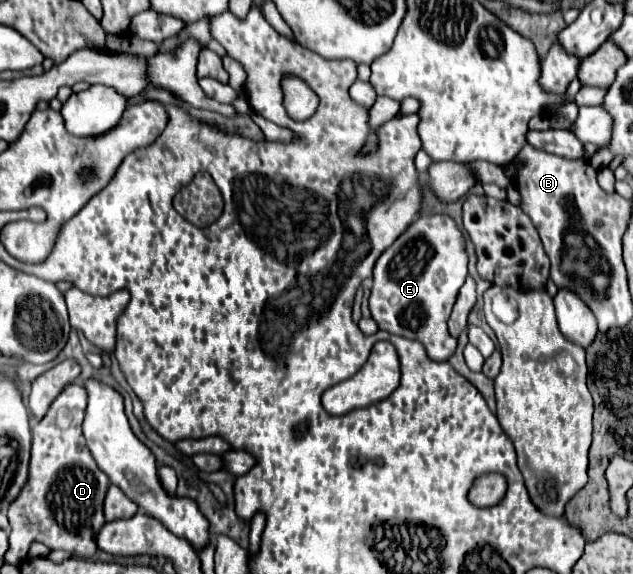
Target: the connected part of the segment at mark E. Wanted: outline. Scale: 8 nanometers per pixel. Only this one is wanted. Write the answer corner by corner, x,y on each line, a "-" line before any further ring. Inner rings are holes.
433,214
433,216
419,216
411,228
399,236
377,260
373,268
373,288
369,296
369,310
373,320
377,322
379,330
387,330
391,334
417,340
425,346
431,360
449,360
449,356
457,348
457,340
447,330
447,320
451,308
455,304
457,292
463,286
467,276
467,252
465,252
465,236
457,228
455,220
447,214

